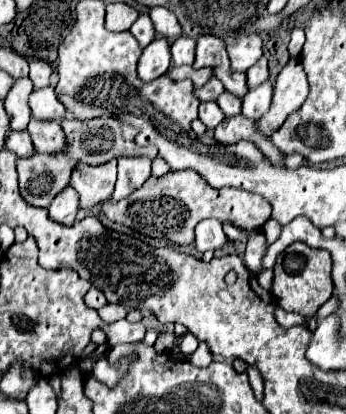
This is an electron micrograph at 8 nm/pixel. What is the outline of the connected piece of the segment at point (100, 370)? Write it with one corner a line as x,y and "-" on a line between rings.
97,357
95,361
93,361
93,375
95,375
99,381
103,381
103,383
113,385
113,383
117,383
117,381
122,379
123,375
127,373
128,365
129,360
123,359
117,366
112,367
104,357

